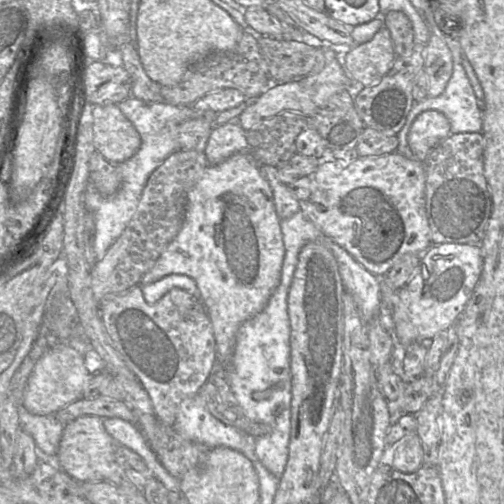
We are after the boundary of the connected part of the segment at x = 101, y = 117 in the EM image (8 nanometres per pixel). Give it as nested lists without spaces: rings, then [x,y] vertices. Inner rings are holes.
[[[116,104],[94,105],[93,145],[106,160],[120,164],[137,153],[141,137]]]

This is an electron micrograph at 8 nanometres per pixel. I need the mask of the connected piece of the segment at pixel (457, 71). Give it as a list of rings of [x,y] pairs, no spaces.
[[[444,35],[444,42],[447,44],[451,54],[453,61],[453,71],[452,75],[447,82],[445,90],[437,97],[430,98],[426,97],[424,100],[420,102],[415,102],[411,107],[406,121],[401,128],[401,130],[397,134],[398,138],[398,146],[397,152],[407,158],[414,158],[413,154],[408,146],[407,136],[410,130],[410,126],[414,119],[422,112],[427,110],[436,110],[441,112],[446,116],[450,123],[450,133],[477,133],[482,132],[483,126],[483,109],[480,109],[477,103],[476,96],[474,94],[474,90],[470,84],[470,81],[466,75],[465,69],[462,64],[462,49],[460,43],[457,39],[452,39]]]

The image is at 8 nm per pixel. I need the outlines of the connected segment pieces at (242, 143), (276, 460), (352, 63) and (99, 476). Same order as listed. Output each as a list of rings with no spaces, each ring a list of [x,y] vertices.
[[[237,122],[213,128],[203,152],[209,165],[217,165],[236,153],[249,152],[247,132]]]
[[[277,429],[261,436],[261,440],[255,440],[255,451],[263,466],[278,479],[283,475],[289,457],[289,443],[282,435],[276,435]]]
[[[383,26],[370,41],[354,44],[345,55],[344,69],[351,80],[371,86],[389,72],[395,58],[390,34]]]
[[[82,416],[64,425],[56,453],[60,468],[80,482],[102,482],[106,480],[107,467],[116,460],[118,443],[108,434],[99,416]]]

